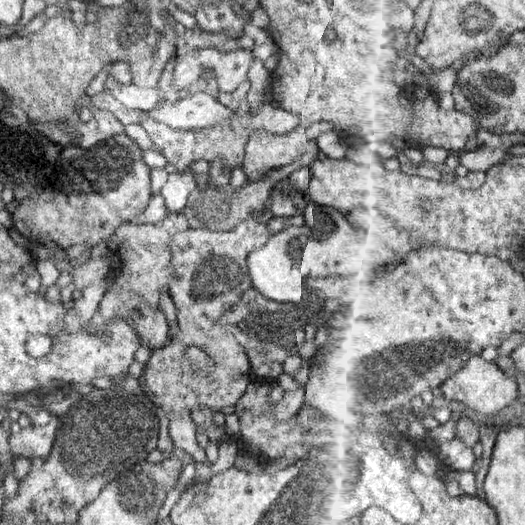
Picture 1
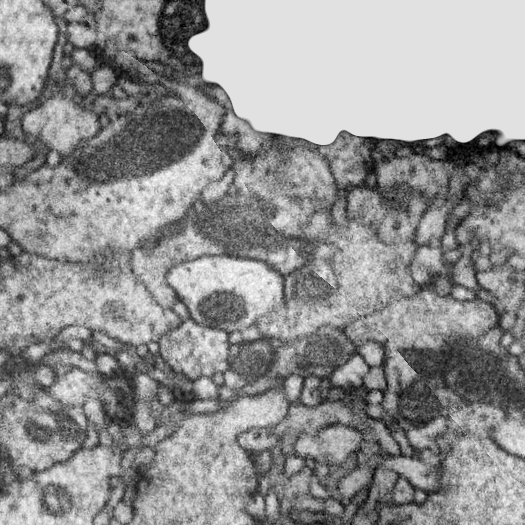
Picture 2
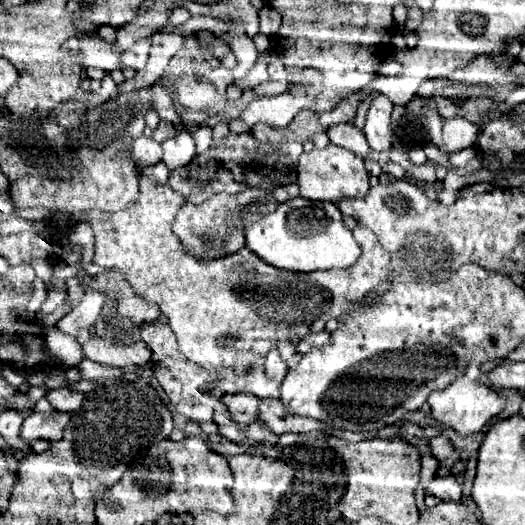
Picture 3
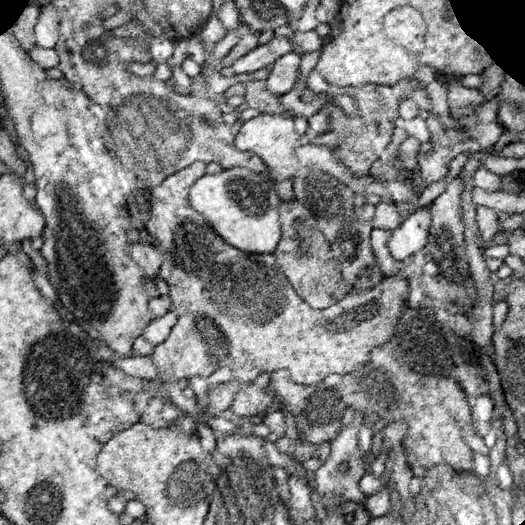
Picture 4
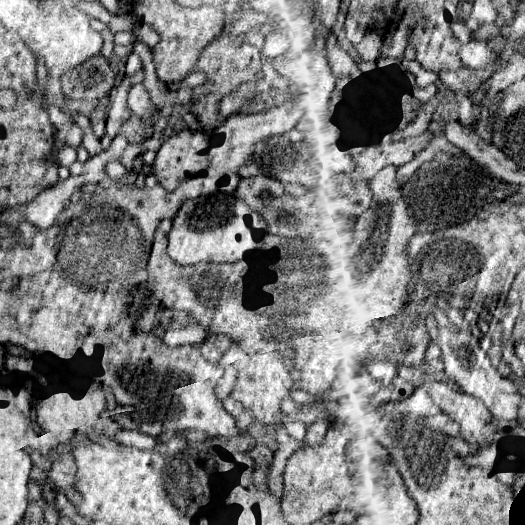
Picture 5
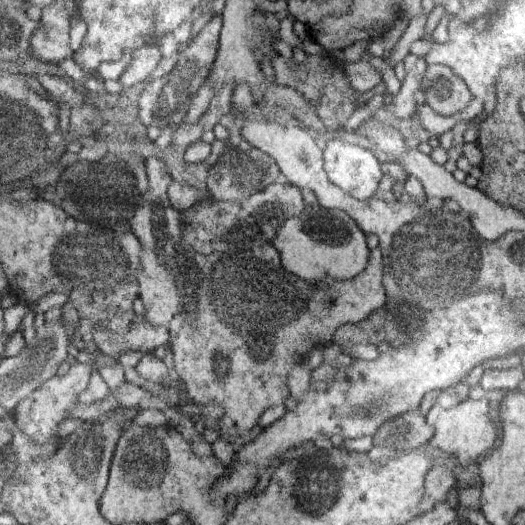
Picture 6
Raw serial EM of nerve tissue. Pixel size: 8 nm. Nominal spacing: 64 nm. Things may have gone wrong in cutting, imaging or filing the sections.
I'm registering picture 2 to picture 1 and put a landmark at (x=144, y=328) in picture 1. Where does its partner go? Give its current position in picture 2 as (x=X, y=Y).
(x=368, y=207)

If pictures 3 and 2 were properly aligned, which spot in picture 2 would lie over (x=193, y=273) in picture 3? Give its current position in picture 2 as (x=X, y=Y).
(x=312, y=233)

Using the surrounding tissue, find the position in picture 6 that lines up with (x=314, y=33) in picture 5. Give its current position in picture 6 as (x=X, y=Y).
(x=223, y=28)

